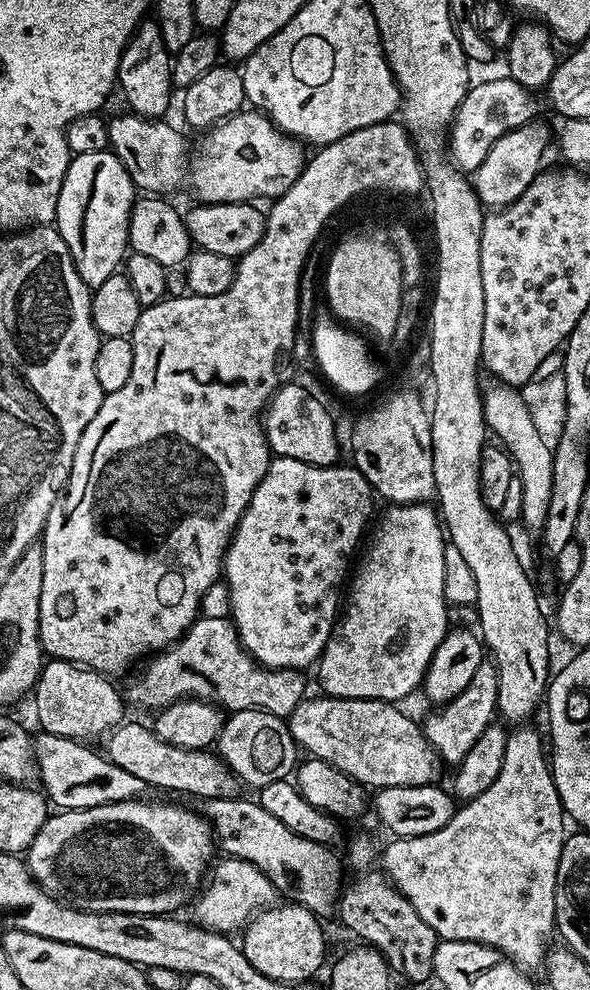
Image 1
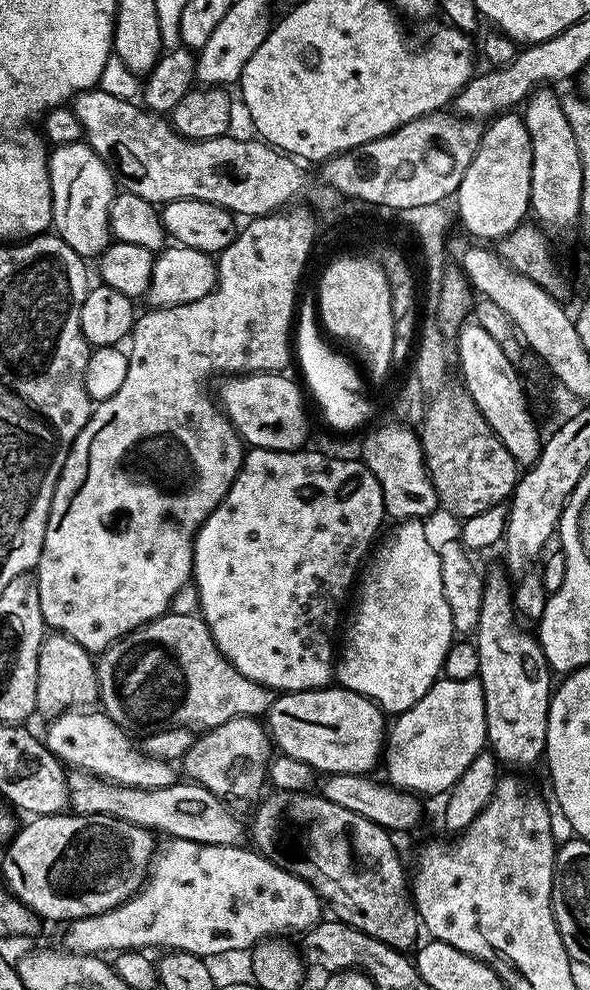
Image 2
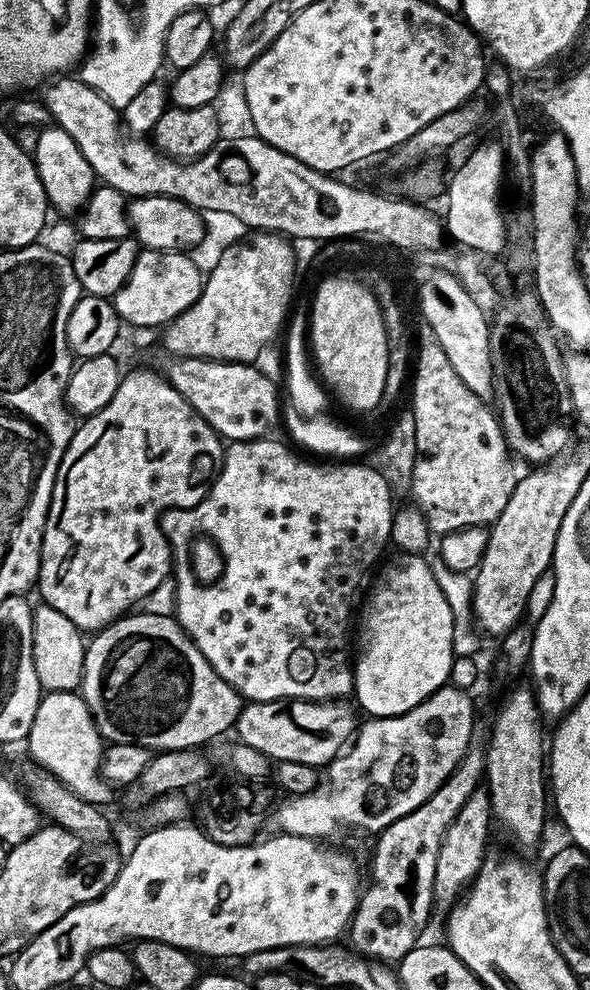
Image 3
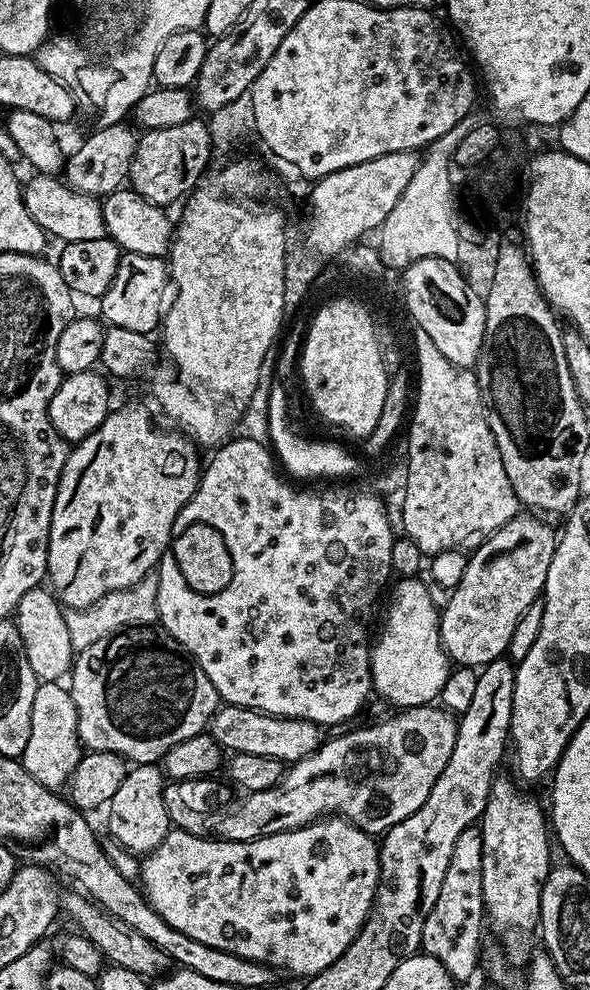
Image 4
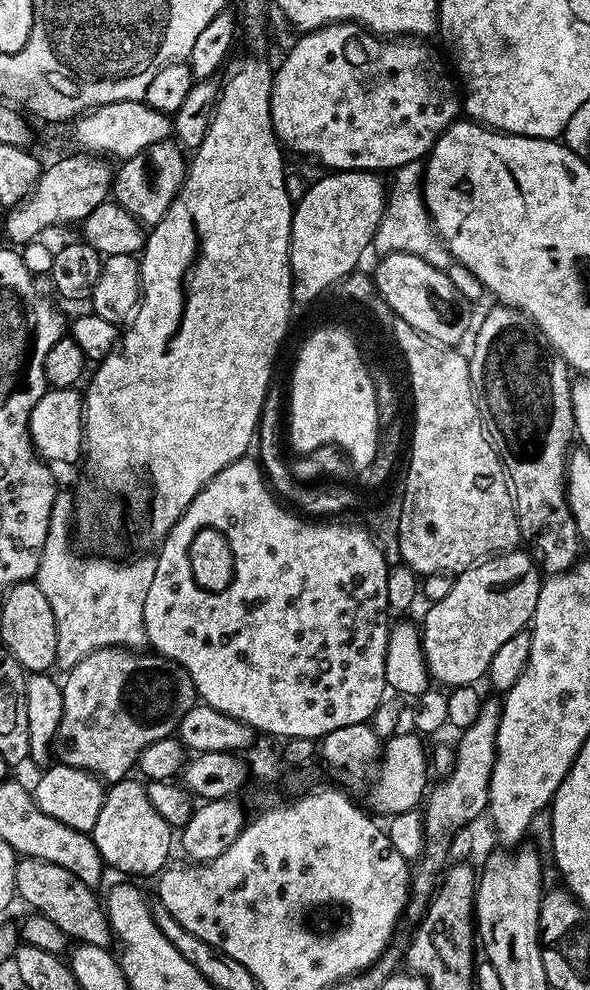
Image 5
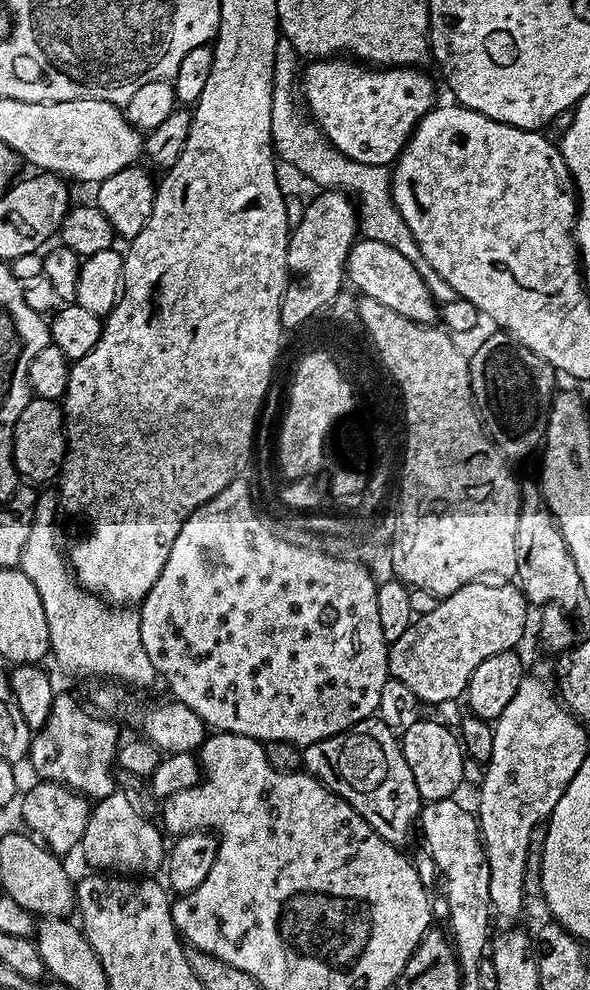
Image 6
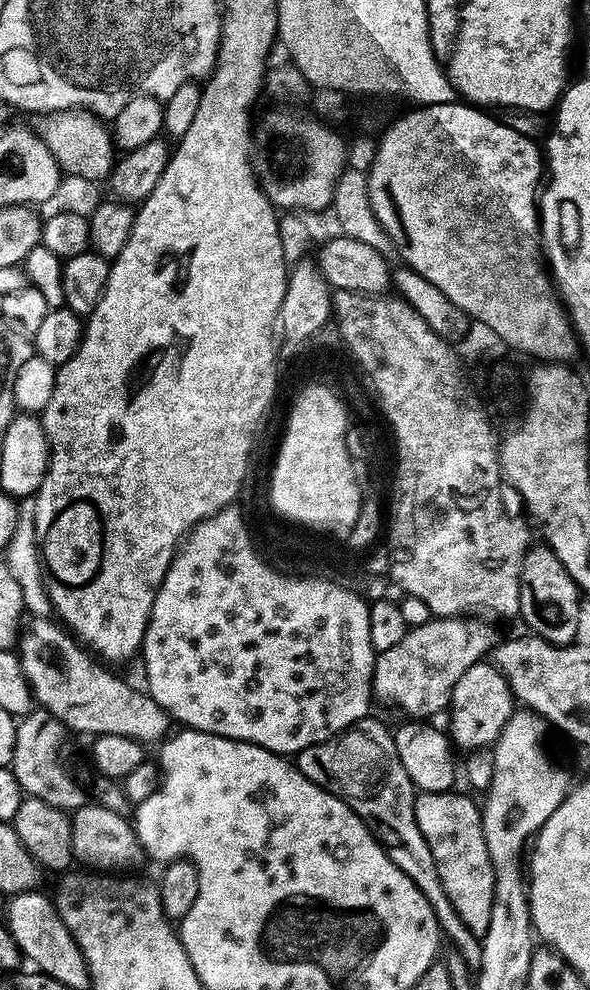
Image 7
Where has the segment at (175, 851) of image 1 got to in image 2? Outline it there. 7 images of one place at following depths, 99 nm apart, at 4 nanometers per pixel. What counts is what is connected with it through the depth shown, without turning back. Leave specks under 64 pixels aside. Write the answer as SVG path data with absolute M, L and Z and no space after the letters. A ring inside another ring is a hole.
M57 814L54 816L38 816L29 819L29 824L19 829L16 835L8 841L4 852L4 876L3 883L7 884L8 891L23 902L30 911L35 912L43 921L64 920L71 922L81 920L87 916L101 916L104 912L109 912L112 908L117 908L119 904L124 904L135 892L139 892L144 886L144 881L148 875L150 861L154 855L152 848L153 833L142 826L134 826L130 822L122 822L122 818L113 816L81 816L79 814Z

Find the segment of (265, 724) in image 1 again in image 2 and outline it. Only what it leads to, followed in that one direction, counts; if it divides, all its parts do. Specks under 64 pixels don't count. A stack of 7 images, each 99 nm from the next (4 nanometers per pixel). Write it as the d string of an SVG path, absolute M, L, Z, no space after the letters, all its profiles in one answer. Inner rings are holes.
M235 716L222 726L201 731L186 750L182 772L193 784L201 784L221 798L252 796L266 784L268 764L274 755L274 745L268 729L257 717Z

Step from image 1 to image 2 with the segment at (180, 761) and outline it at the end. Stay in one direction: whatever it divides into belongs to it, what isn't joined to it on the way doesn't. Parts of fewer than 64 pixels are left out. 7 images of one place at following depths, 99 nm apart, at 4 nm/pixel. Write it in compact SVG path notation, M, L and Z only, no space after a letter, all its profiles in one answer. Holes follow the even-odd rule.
M69 708L60 716L51 717L47 724L48 729L42 732L44 745L69 769L89 772L91 776L109 780L112 784L142 790L162 790L162 786L177 783L178 768L175 763L150 758L143 747L138 746L137 741L135 744L132 741L135 739L117 726L103 710Z

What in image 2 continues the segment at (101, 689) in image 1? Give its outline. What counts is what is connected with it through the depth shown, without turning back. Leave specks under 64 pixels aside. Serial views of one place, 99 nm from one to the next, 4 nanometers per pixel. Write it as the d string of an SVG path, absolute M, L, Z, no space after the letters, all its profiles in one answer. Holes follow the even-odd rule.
M60 632L45 635L38 654L38 678L36 679L36 712L44 718L60 716L69 708L87 709L100 699L100 687L96 677L96 660L74 638Z

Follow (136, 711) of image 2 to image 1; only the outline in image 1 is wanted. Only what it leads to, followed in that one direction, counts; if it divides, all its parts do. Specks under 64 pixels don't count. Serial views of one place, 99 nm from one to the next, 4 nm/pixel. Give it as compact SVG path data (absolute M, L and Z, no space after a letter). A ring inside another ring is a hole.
M201 615L176 643L155 653L144 666L144 673L132 692L151 710L163 710L181 698L195 698L219 704L229 713L261 708L287 718L306 696L305 673L295 668L266 668L256 663L240 647L236 625L228 618Z

